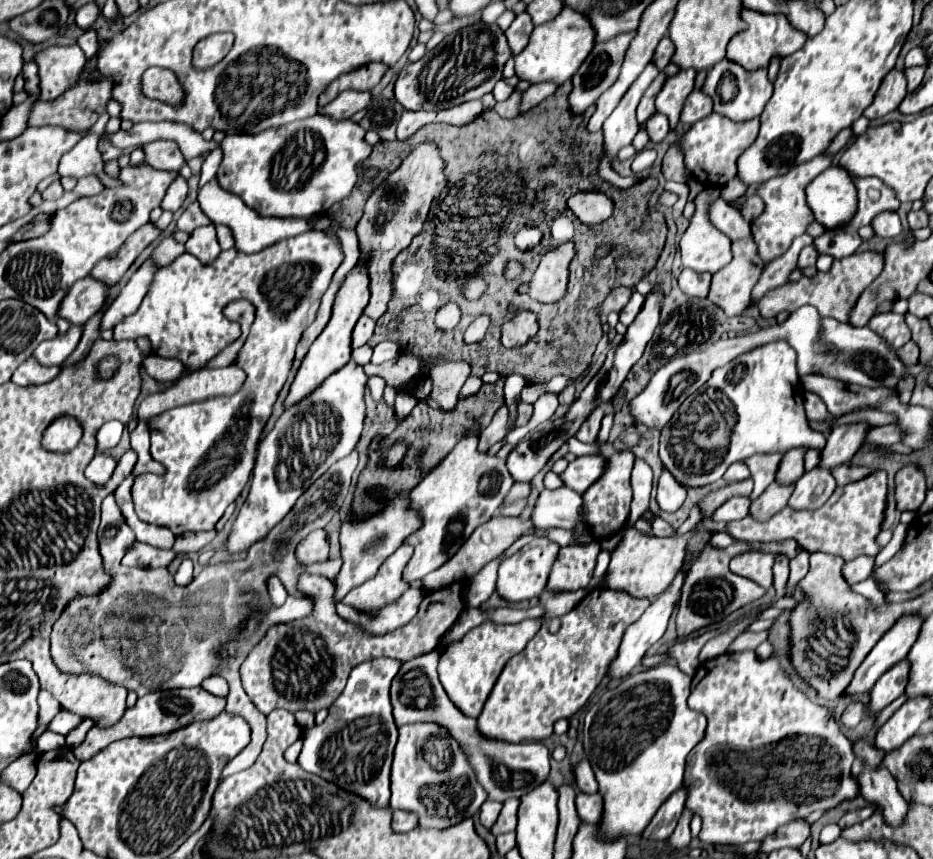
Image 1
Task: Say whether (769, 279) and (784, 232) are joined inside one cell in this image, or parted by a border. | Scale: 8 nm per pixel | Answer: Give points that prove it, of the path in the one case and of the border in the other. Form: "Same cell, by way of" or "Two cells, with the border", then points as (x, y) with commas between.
Two cells, with the border (765, 264), (769, 264), (772, 260), (782, 256), (798, 236), (806, 233)

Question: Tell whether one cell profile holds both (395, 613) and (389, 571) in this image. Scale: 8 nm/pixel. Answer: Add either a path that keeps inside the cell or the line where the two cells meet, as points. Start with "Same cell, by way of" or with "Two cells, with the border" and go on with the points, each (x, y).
Two cells, with the border (342, 601), (349, 607), (355, 608), (358, 612), (375, 614), (377, 611), (387, 607), (388, 604), (396, 603), (396, 600), (399, 600), (411, 588)

